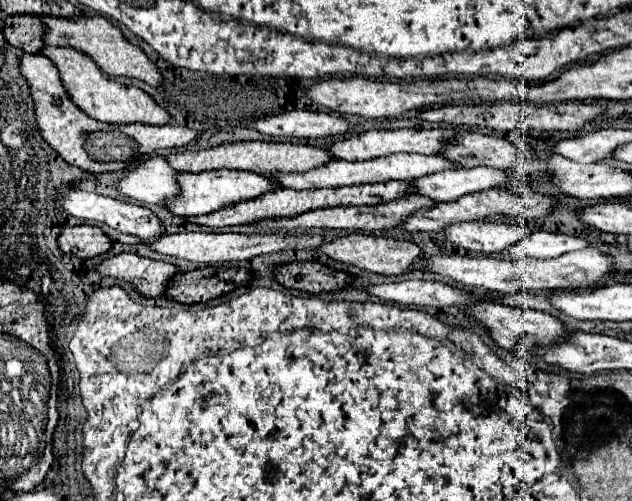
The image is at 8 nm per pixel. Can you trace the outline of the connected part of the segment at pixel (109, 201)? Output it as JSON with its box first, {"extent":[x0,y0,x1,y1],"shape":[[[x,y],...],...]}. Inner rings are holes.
{"extent":[64,191,162,241],"shape":[[[86,191],[66,193],[64,195],[64,211],[78,217],[78,219],[86,219],[86,221],[92,221],[92,223],[106,223],[106,225],[110,225],[110,227],[114,227],[122,233],[138,235],[144,241],[154,241],[154,237],[160,235],[160,231],[162,231],[162,221],[148,207],[128,203],[128,201],[120,201],[120,199],[112,199],[112,197],[104,197],[104,195],[98,195],[98,193],[86,193]]]}

